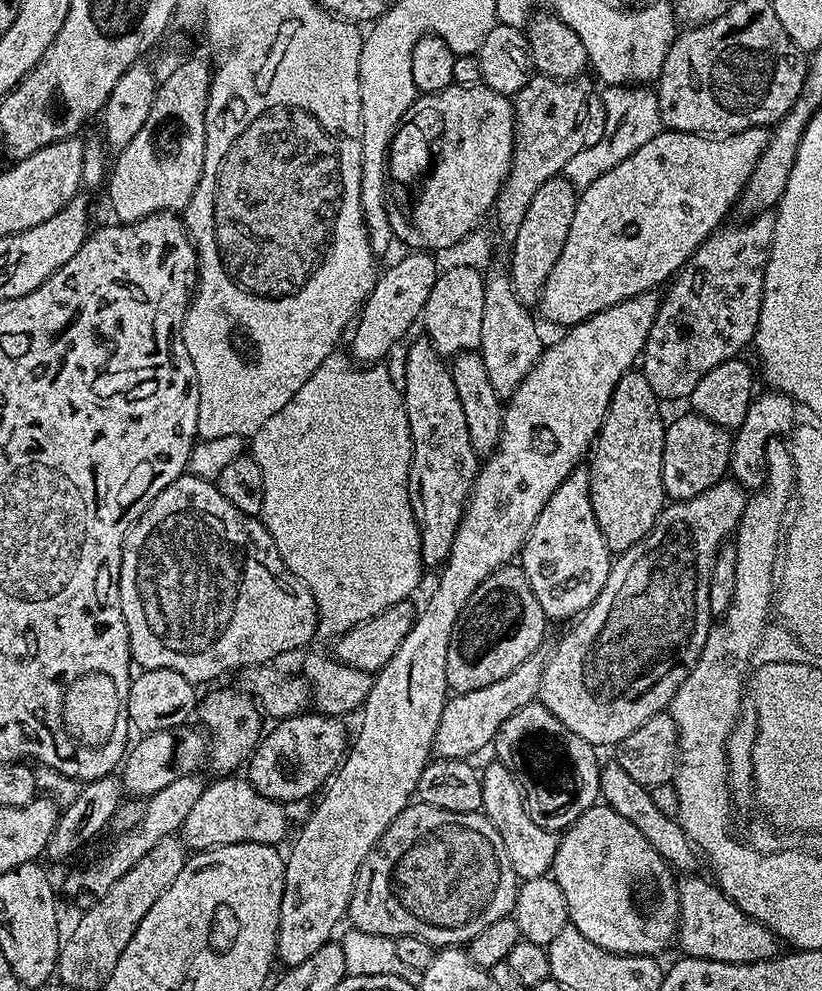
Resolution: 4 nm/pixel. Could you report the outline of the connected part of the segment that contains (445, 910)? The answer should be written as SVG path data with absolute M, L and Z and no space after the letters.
M413 802L402 810L390 822L390 826L378 838L376 845L366 854L362 866L356 875L352 897L348 903L346 920L352 928L362 930L366 934L378 934L379 936L417 936L427 944L433 946L464 946L476 935L482 933L486 927L491 926L499 919L511 917L516 911L516 893L518 891L518 877L512 868L510 858L506 854L506 846L502 846L502 838L498 838L498 830L494 830L492 823L480 812L451 812L450 810L438 810L429 804Z

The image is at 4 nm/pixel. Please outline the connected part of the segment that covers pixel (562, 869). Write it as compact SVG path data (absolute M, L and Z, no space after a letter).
M603 802L593 804L592 808L583 812L569 828L563 829L560 845L554 854L550 876L562 890L562 894L566 894L566 906L571 927L576 928L586 938L590 938L590 942L594 942L594 946L602 946L606 950L621 952L627 956L656 956L671 940L673 943L677 939L680 927L680 890L673 869L664 863L658 850L654 850L654 846L650 846L650 842L646 842L642 830L638 830L638 826L626 822L626 818L622 818L622 814L618 814Z

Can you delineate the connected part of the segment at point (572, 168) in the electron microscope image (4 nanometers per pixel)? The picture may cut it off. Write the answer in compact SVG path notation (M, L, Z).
M610 84L602 92L602 115L604 118L604 133L594 146L574 154L570 162L566 162L563 170L565 180L583 190L590 186L602 174L614 170L618 162L630 158L638 146L646 146L650 138L657 136L662 131L660 123L660 111L658 110L658 98L655 91L648 86L629 86L626 84Z

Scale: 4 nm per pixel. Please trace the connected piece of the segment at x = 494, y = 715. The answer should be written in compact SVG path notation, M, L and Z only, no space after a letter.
M547 651L535 652L526 658L526 662L522 662L522 666L514 666L506 678L490 682L490 686L482 686L482 690L455 693L442 710L436 740L432 744L433 753L441 760L462 760L472 758L475 752L482 751L487 744L489 747L495 741L502 722L506 722L510 714L522 710L522 706L533 703L539 697L548 657Z

